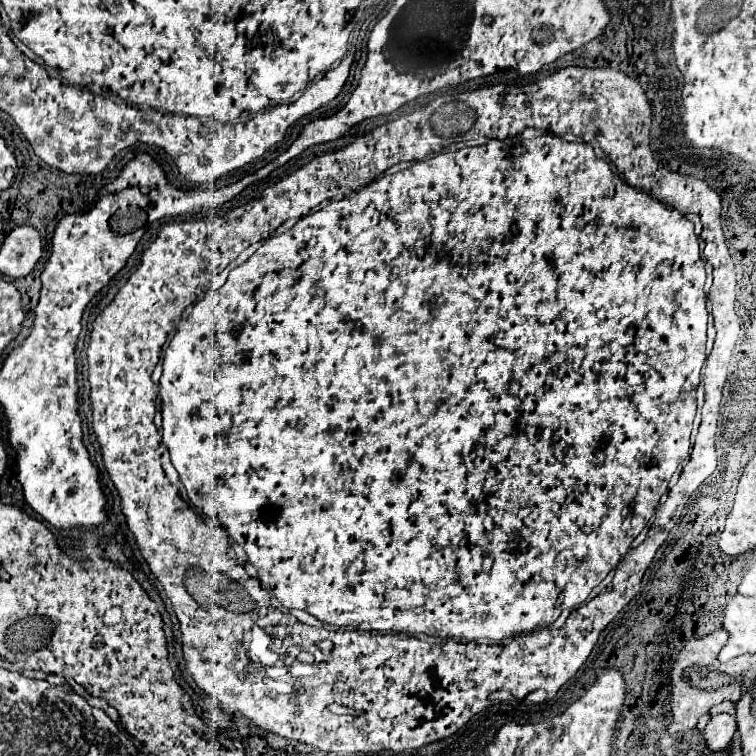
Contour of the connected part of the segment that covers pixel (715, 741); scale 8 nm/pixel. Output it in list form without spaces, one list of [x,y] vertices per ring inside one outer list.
[[[719,713],[715,715],[709,725],[705,727],[705,739],[707,739],[707,747],[713,751],[721,751],[727,749],[733,741],[733,735],[737,731],[737,721],[733,715],[729,713]]]

